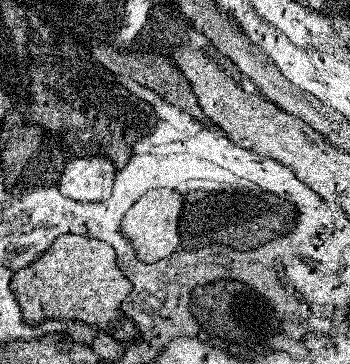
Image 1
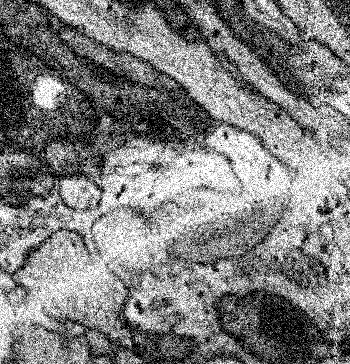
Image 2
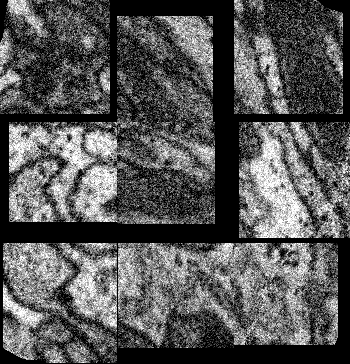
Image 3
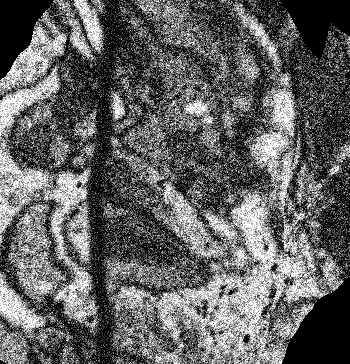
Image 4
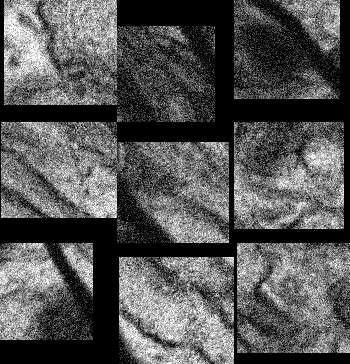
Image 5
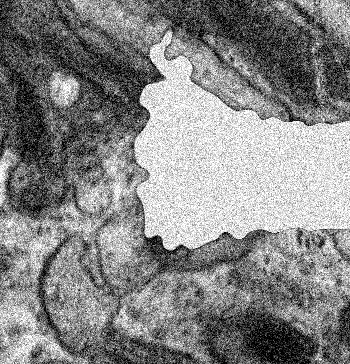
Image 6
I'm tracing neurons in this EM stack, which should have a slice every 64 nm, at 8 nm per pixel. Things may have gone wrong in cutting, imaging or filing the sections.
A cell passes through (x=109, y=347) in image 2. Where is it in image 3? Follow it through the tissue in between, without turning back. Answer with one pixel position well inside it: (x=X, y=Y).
(x=56, y=334)

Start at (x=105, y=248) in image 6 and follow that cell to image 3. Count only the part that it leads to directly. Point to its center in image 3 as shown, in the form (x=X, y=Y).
(x=105, y=193)

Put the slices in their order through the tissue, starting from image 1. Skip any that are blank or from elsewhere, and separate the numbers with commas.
1, 5, 2, 6, 3, 4

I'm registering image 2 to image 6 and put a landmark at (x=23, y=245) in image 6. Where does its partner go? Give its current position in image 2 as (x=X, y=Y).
(x=2, y=241)

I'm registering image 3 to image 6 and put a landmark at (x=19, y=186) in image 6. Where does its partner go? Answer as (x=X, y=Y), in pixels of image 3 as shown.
(x=8, y=100)

